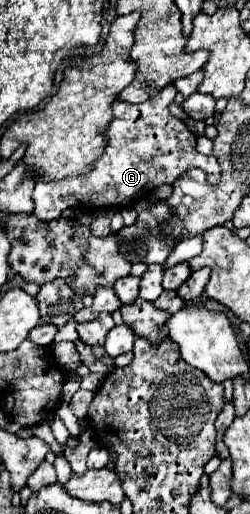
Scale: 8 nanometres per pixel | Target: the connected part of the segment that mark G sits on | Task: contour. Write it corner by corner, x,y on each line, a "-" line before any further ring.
168,84
156,96
146,102
130,104
116,100
112,104
114,118
106,132
108,146
104,154
94,162
92,170
82,176
68,176
62,180
36,180
32,192
34,216
38,220
54,220
66,208
82,210
100,210
100,208
122,208
132,206
138,200
146,198
154,188
162,184
174,184
190,168
200,168
210,176
210,182
218,184
220,168
214,156
204,156
196,150
196,134
192,134
186,124
174,118
168,110
174,102
176,86

